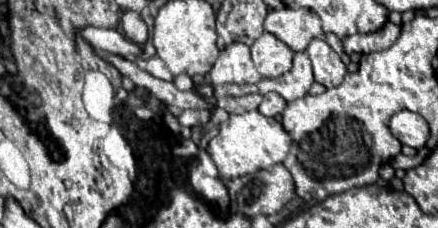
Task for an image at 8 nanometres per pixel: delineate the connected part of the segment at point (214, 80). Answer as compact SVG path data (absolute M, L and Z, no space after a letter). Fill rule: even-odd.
M241 42L225 46L209 72L209 84L213 88L223 84L257 84L259 80L261 76L251 62L249 46Z

